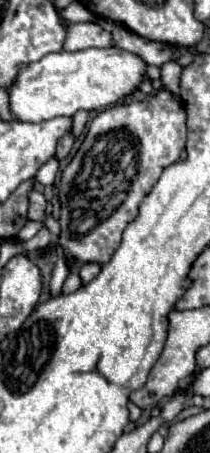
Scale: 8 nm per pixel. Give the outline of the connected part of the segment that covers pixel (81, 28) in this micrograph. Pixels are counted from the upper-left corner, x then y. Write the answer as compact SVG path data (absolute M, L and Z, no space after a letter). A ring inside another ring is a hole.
M67 23L65 51L81 51L89 47L113 47L113 35L97 23Z

